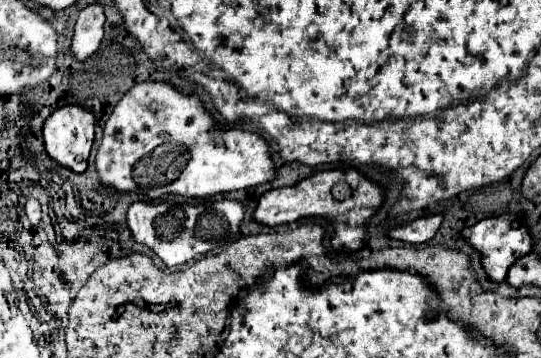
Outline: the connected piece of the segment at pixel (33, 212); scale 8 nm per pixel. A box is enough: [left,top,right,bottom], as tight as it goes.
[25,197,41,225]

